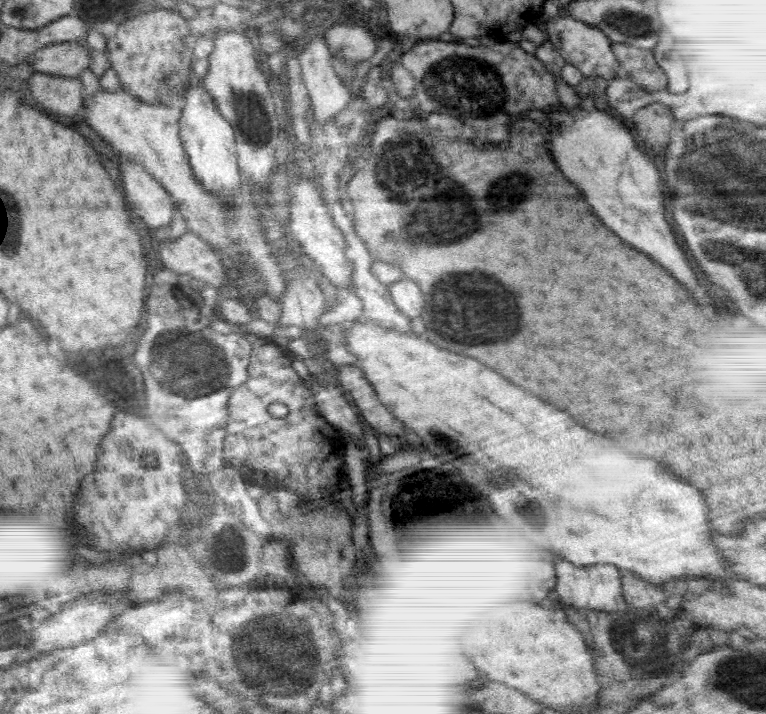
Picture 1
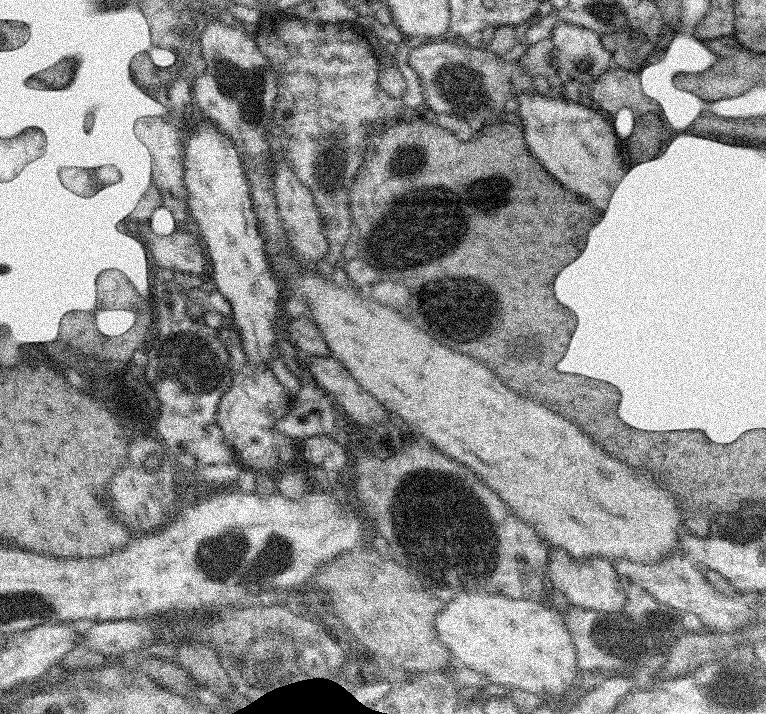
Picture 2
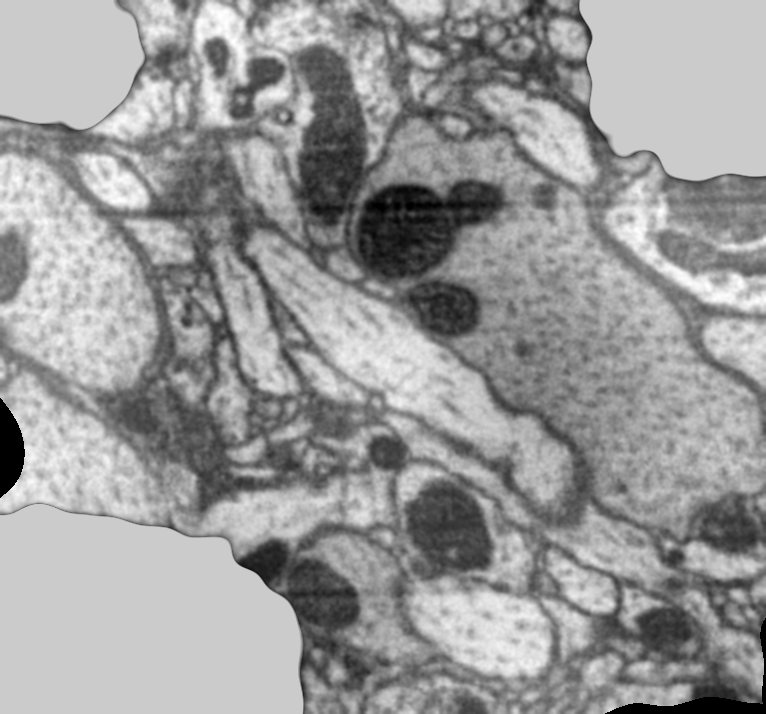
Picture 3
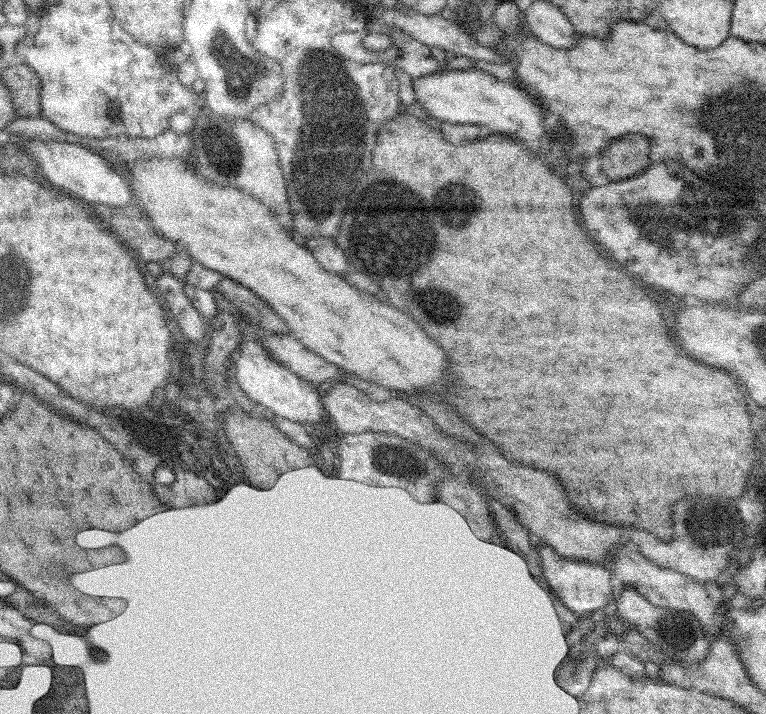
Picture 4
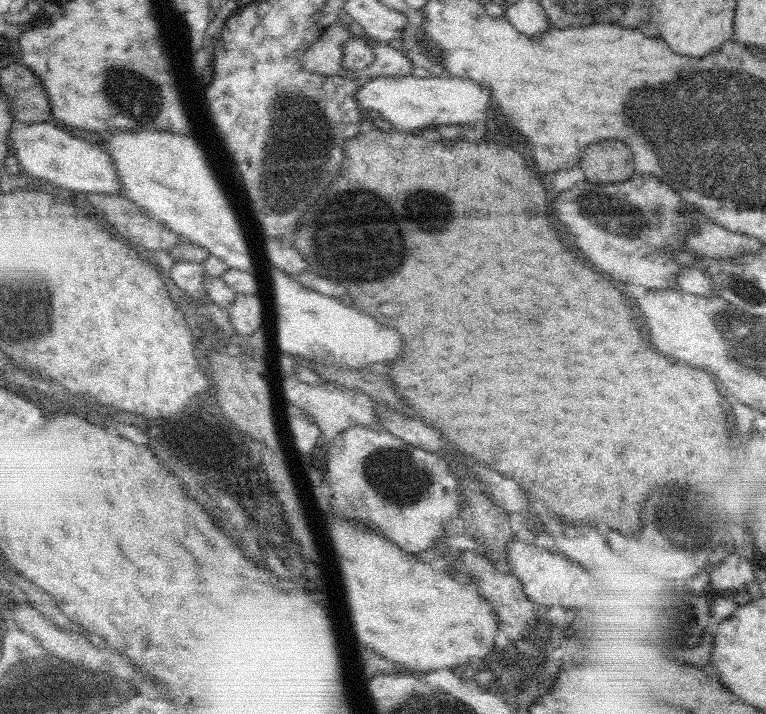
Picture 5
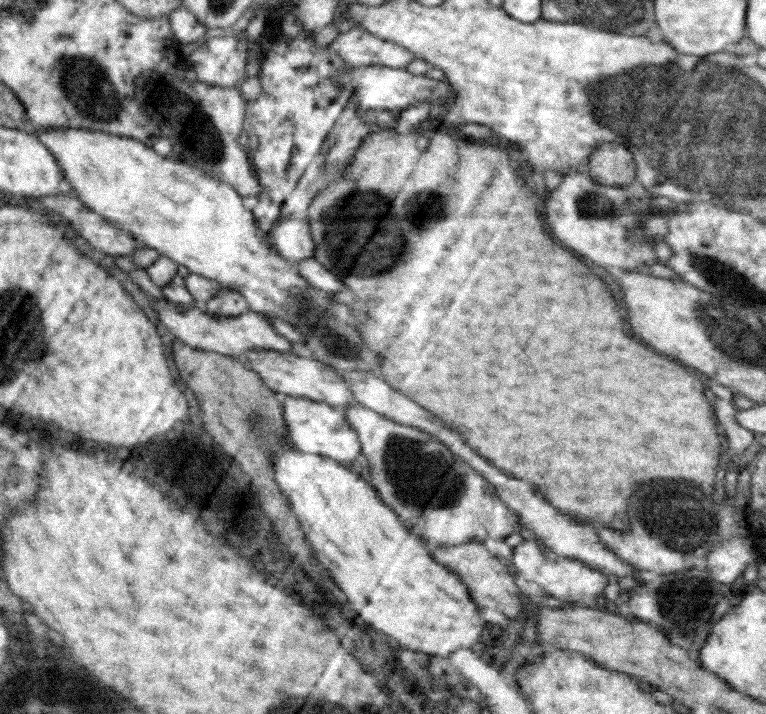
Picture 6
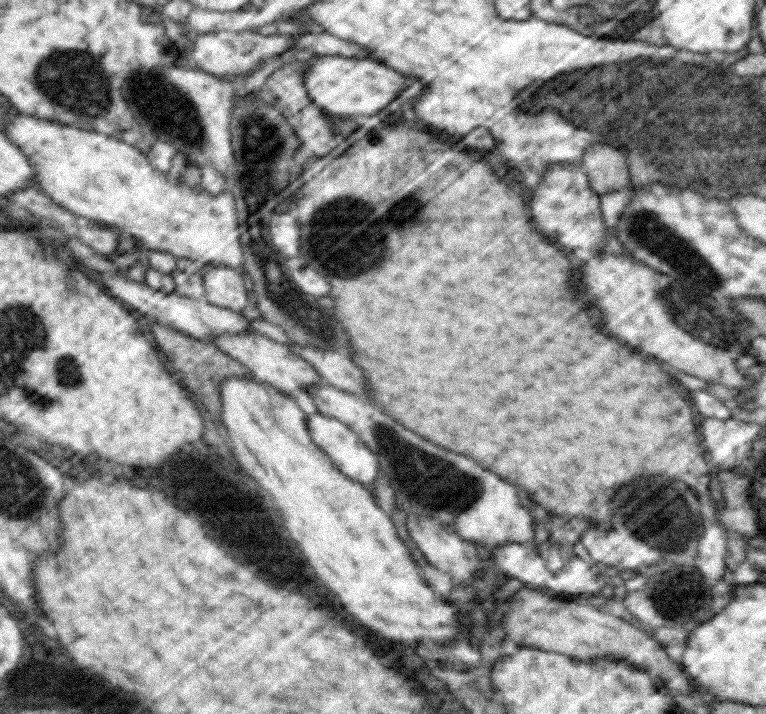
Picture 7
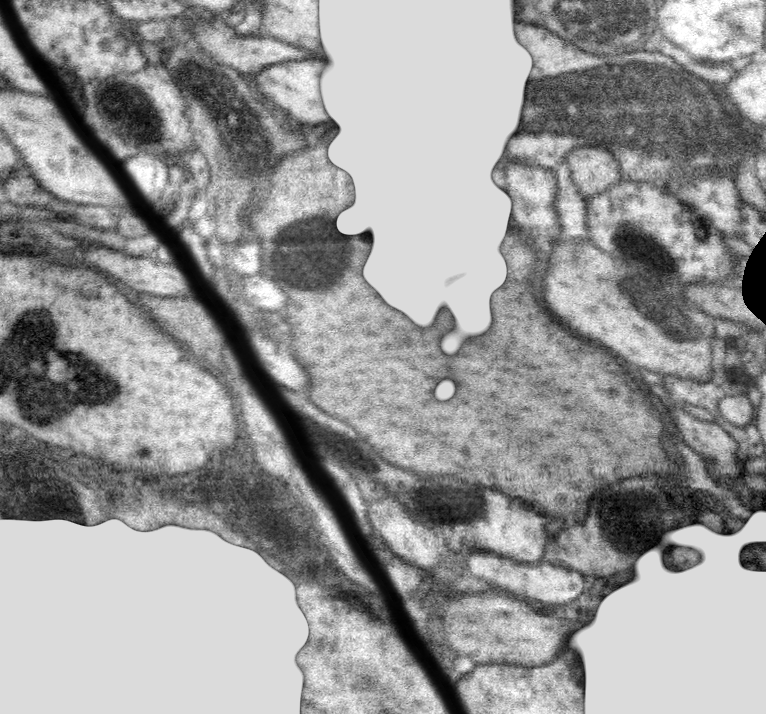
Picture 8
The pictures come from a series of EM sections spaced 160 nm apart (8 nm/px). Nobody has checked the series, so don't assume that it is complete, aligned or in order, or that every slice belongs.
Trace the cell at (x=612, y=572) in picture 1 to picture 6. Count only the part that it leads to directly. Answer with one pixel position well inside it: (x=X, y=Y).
(x=570, y=580)

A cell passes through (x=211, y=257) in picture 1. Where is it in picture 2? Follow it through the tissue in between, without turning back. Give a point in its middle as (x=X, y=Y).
(x=173, y=249)

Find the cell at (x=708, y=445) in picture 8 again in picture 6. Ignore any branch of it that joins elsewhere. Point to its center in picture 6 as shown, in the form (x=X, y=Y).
(x=765, y=419)

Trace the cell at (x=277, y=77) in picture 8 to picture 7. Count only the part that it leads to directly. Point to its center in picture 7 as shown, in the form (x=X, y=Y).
(x=346, y=88)

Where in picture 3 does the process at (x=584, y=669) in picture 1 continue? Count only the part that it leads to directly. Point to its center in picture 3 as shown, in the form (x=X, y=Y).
(x=506, y=636)

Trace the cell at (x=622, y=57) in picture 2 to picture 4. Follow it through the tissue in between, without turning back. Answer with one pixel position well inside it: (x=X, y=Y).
(x=594, y=11)

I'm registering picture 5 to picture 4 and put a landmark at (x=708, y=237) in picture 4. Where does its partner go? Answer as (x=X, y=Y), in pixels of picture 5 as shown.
(x=700, y=240)

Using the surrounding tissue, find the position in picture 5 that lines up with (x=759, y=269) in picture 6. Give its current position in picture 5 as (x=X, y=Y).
(x=753, y=271)

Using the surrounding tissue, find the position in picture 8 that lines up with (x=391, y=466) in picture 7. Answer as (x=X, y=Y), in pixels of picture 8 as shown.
(x=369, y=480)

